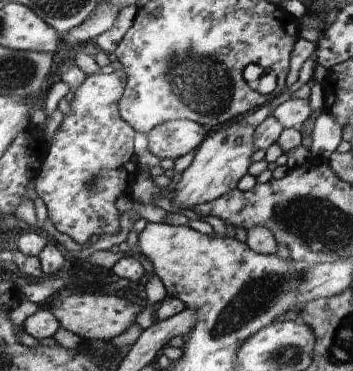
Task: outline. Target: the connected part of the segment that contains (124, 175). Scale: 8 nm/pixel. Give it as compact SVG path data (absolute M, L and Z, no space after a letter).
M114 71L88 76L80 84L74 98L69 101L70 113L65 115L54 133L41 170L35 177L35 190L46 204L50 222L80 245L87 246L92 235L101 237L104 234L112 236L120 233L120 211L116 208L116 201L123 192L129 191L140 171L134 153L135 131L122 119L118 109L118 102L126 87L124 80L120 72Z

